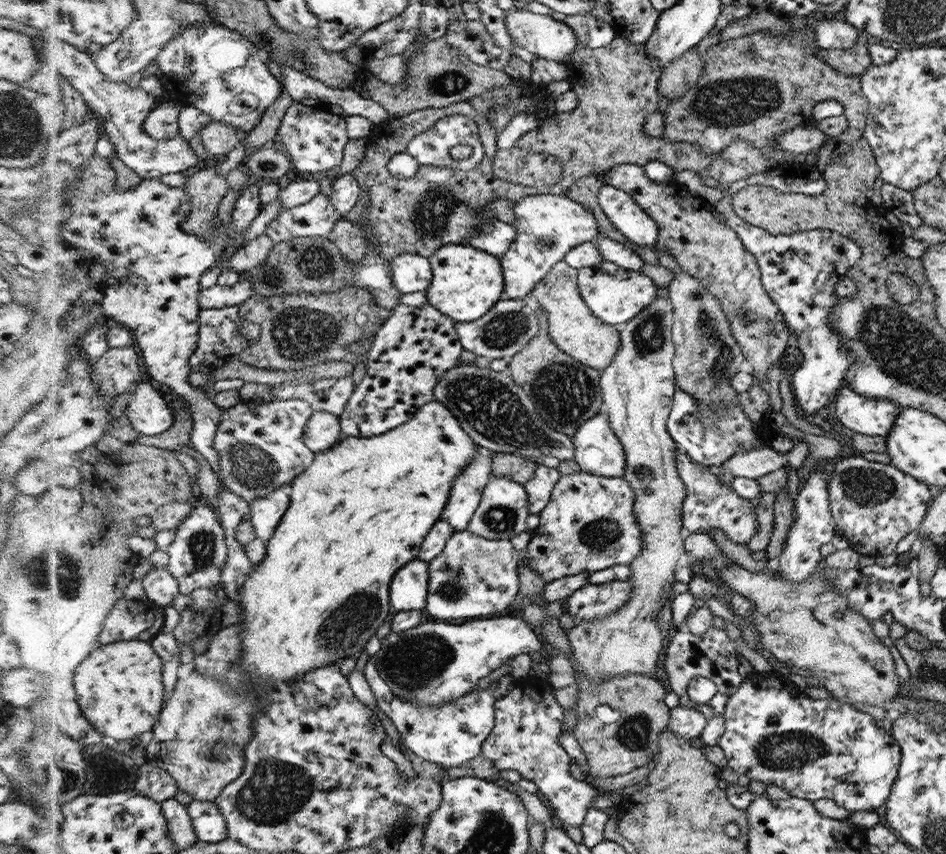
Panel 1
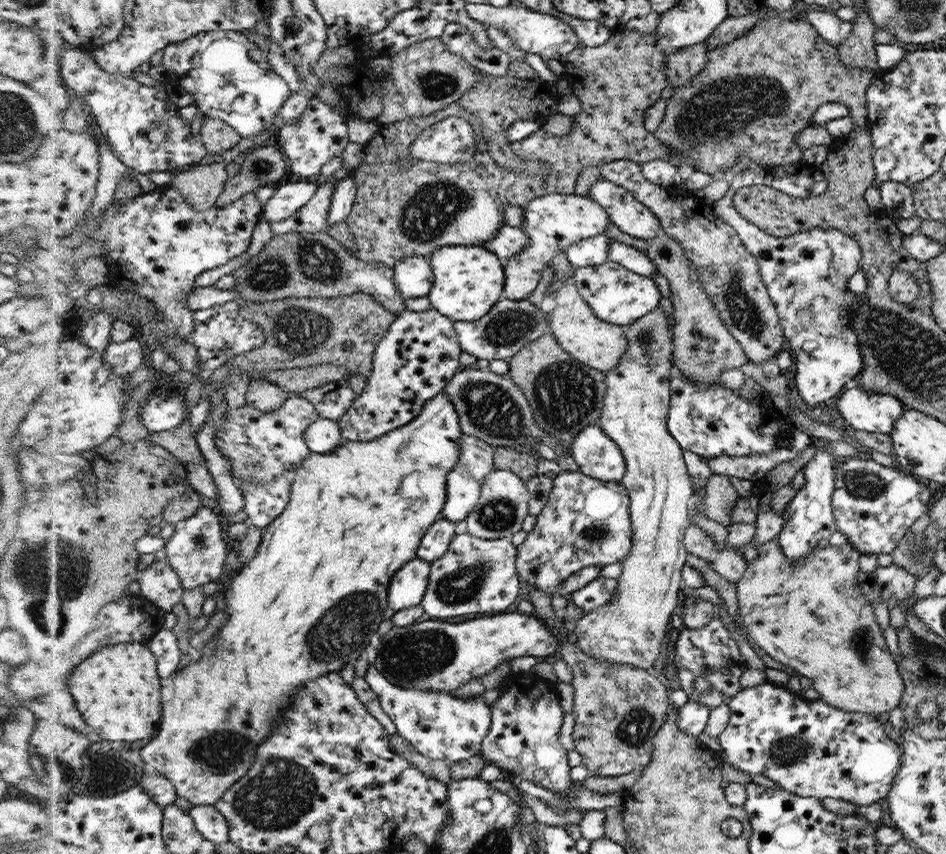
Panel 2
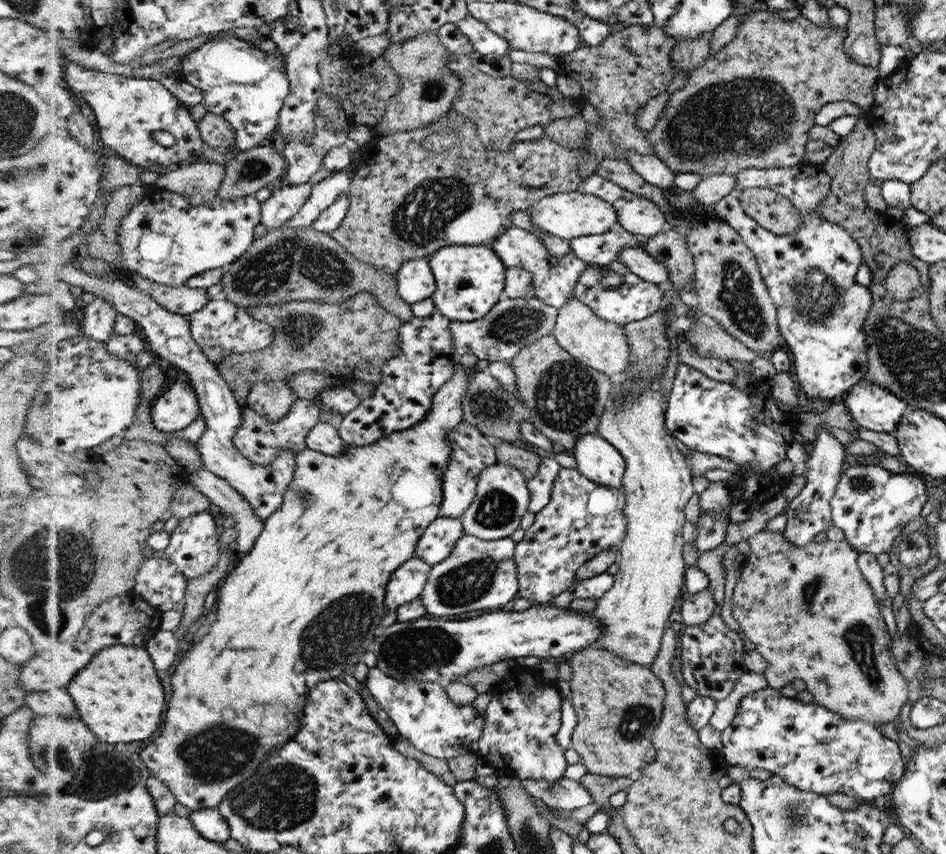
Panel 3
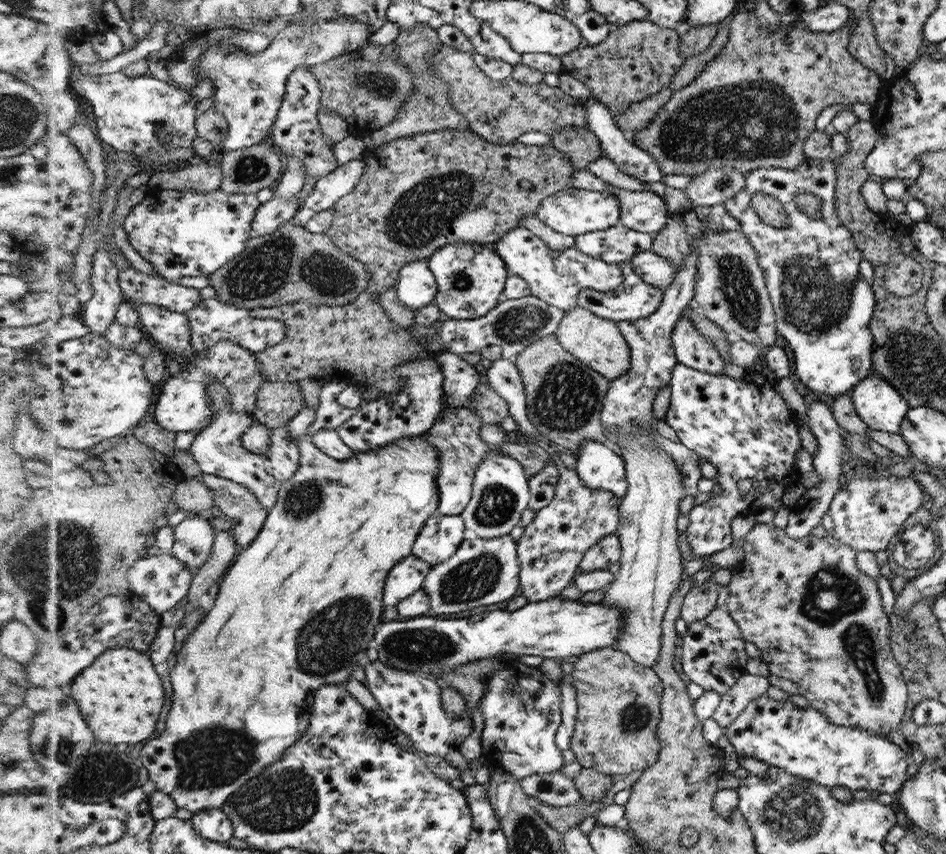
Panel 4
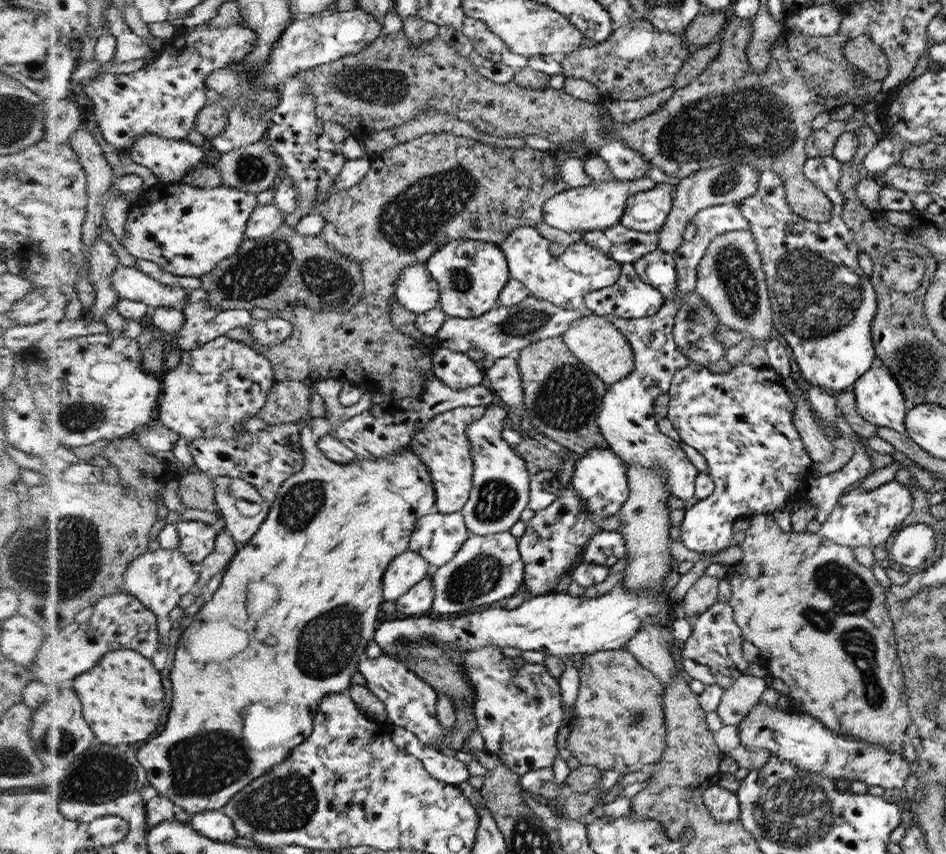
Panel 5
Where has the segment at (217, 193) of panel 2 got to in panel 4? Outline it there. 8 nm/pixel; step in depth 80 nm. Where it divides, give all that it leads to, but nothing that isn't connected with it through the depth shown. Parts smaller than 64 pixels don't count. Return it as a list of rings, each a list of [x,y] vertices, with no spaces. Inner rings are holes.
[[[203,162],[199,165],[188,164],[173,173],[158,172],[151,177],[148,186],[158,186],[166,190],[171,187],[181,187],[185,190],[195,188],[200,192],[216,192],[220,190],[222,180],[224,180],[224,170],[221,167],[210,166]]]

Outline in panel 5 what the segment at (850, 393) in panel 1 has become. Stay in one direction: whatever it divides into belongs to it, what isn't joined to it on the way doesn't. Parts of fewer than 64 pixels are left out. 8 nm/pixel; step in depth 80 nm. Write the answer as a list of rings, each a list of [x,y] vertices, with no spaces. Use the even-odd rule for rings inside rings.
[[[877,362],[859,381],[855,382],[852,392],[855,395],[855,405],[858,415],[873,428],[892,428],[892,430],[906,435],[907,428],[905,422],[910,404],[903,396],[903,390],[891,368],[884,367]]]

